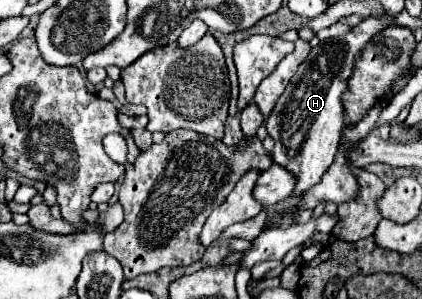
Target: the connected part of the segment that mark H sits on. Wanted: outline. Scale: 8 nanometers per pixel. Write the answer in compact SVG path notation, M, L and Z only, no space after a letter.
M368 17L344 37L328 39L316 45L306 61L290 79L284 95L276 101L272 115L266 121L268 135L276 141L272 157L274 163L286 167L296 177L292 195L300 197L314 187L334 161L340 143L340 129L344 129L342 93L348 89L348 77L360 51L382 29L392 23L392 17Z

